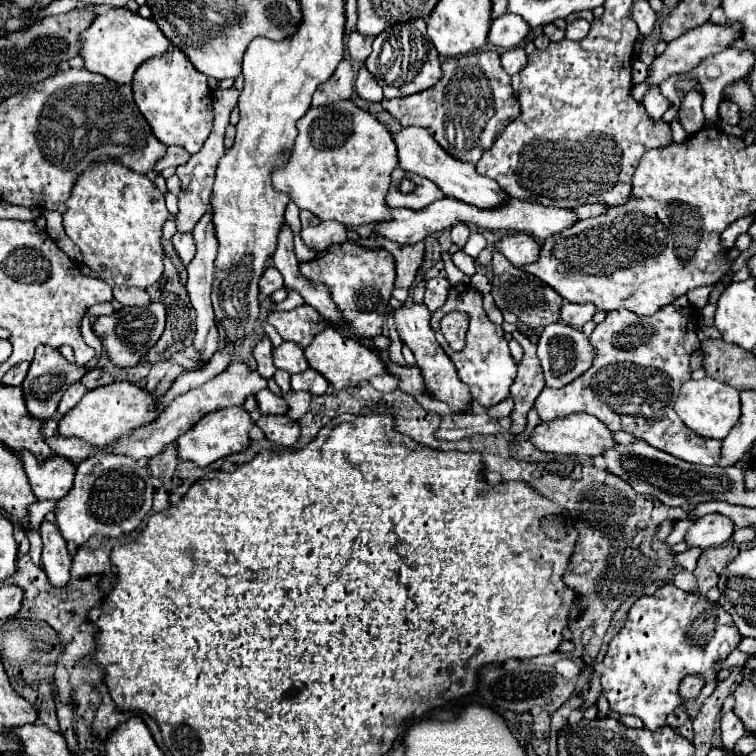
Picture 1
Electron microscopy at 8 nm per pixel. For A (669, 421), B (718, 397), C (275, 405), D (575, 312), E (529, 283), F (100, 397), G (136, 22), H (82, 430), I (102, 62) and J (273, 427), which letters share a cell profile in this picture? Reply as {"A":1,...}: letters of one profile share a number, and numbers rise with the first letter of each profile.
{"A":1,"B":2,"C":3,"D":4,"E":5,"F":6,"G":7,"H":6,"I":7,"J":8}

